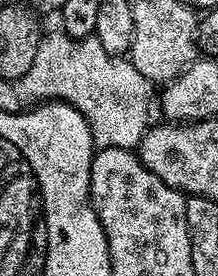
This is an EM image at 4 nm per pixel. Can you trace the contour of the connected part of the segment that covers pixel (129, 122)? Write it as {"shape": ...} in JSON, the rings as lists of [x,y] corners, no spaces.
{"shape":[[[56,29],[52,35],[44,34],[40,38],[37,57],[33,57],[33,65],[29,65],[29,73],[21,76],[17,86],[24,100],[58,101],[76,107],[87,119],[96,148],[116,147],[130,151],[138,148],[143,136],[149,130],[147,110],[151,107],[151,91],[153,91],[151,82],[132,71],[133,68],[126,58],[105,53],[105,49],[101,49],[101,41],[97,41],[94,37],[72,39],[70,35]]]}

